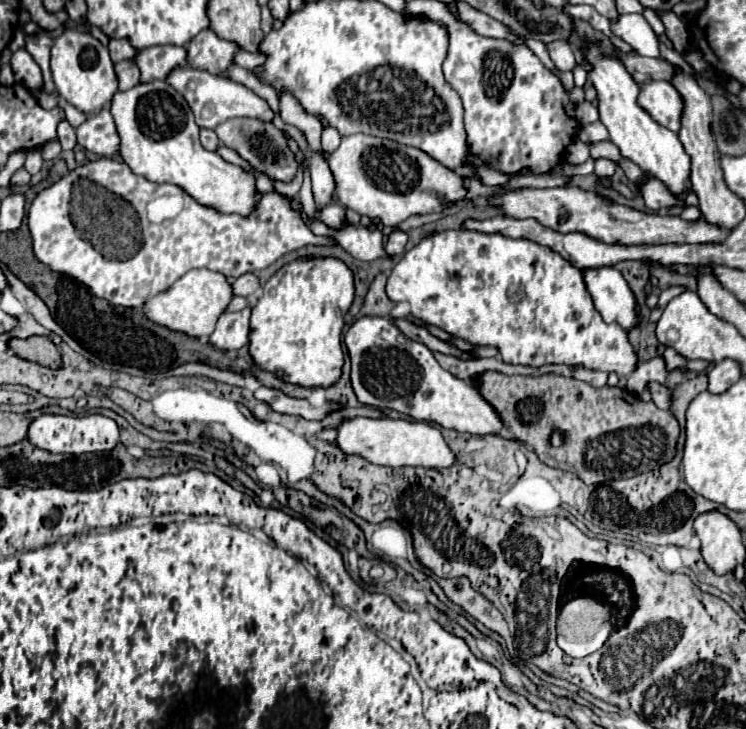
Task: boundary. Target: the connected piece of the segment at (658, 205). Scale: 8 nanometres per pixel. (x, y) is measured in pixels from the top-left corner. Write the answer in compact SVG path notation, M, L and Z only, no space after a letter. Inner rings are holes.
M647 177L645 183L639 185L639 191L649 211L659 211L663 207L671 207L671 203L677 203L675 197L667 191L667 187L655 177Z

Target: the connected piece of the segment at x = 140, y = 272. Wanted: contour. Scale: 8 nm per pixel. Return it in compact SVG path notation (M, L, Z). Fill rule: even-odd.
M109 157L87 161L41 191L29 207L29 229L41 263L85 283L113 305L137 309L189 269L207 267L237 279L305 245L337 245L333 237L313 235L289 207L289 199L279 193L263 195L255 215L221 215L199 205L181 187L159 187ZM159 195L161 209L151 215L149 203Z

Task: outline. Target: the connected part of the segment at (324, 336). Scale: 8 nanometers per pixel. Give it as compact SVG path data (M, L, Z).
M297 259L281 267L263 287L263 297L257 301L251 313L251 339L249 355L255 365L299 387L329 387L341 377L343 367L343 315L349 311L355 295L353 273L339 259Z

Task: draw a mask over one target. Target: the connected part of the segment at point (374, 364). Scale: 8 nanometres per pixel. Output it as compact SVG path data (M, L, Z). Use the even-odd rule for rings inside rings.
M361 317L345 333L351 357L351 383L361 403L377 409L393 409L417 421L435 421L441 427L471 435L501 435L505 425L495 409L475 387L453 377L417 341L409 341L385 317Z

